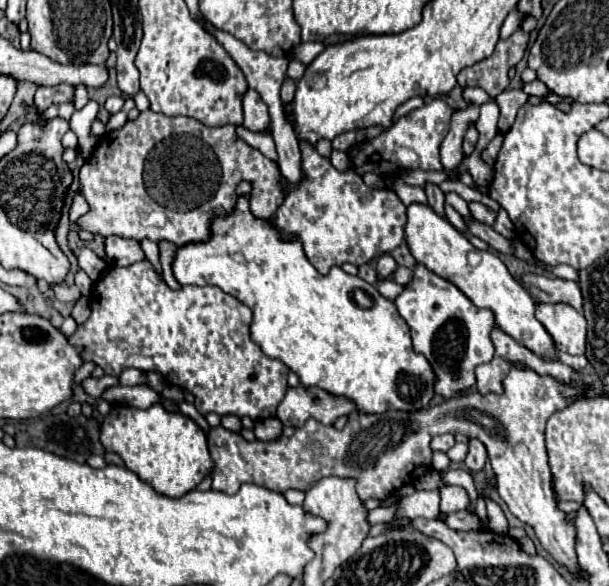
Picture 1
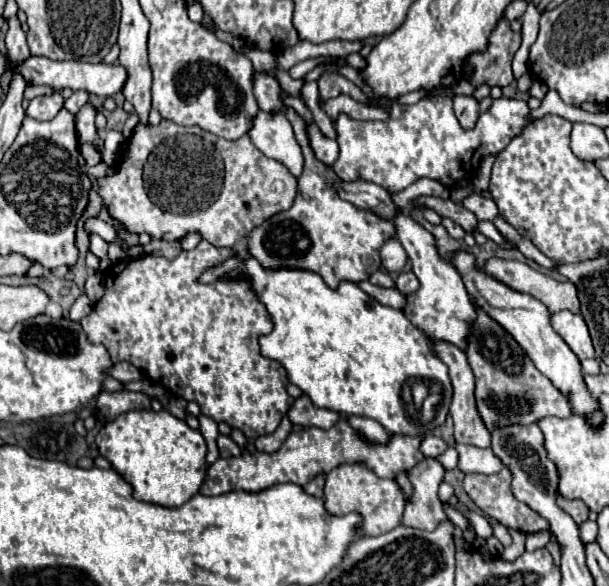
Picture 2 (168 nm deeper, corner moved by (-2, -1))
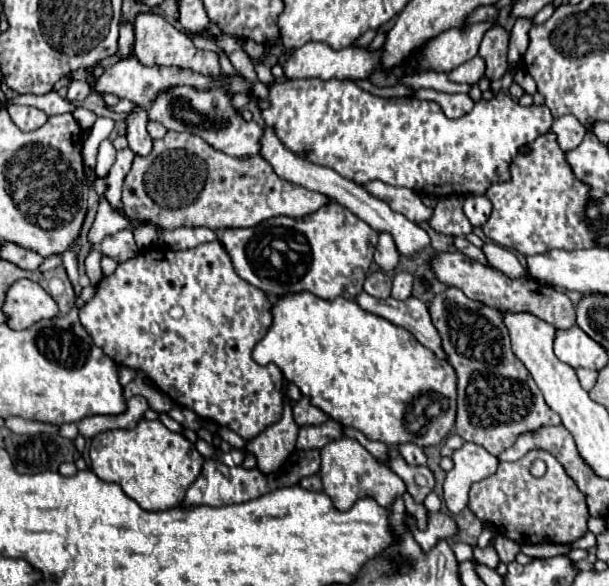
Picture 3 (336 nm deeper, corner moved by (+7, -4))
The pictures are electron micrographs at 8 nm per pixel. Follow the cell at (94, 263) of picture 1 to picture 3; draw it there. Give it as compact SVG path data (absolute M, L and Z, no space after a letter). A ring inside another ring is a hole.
M93 249L85 259L85 271L87 271L87 277L91 279L93 287L103 279L103 271L101 271L99 263L101 263L101 251Z

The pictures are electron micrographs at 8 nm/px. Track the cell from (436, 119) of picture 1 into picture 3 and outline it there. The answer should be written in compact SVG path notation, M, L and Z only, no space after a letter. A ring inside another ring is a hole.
M293 79L293 81L279 81L275 83L271 89L269 89L269 103L265 101L259 101L261 109L263 109L263 119L265 119L265 125L271 125L275 127L279 139L283 139L283 143L287 143L287 147L291 147L291 151L295 153L301 153L305 155L307 159L311 159L313 163L317 165L323 165L323 167L329 167L333 171L337 171L339 175L343 177L349 177L349 179L355 179L357 183L369 183L369 181L383 181L387 185L393 185L393 187L407 187L407 189L413 189L415 193L419 195L433 195L433 197L447 197L447 195L467 195L467 193L477 193L477 195L483 195L487 191L487 187L495 181L507 181L509 175L507 175L507 167L511 163L511 159L515 157L515 153L519 151L519 147L523 143L529 143L531 139L537 139L539 135L547 133L553 125L553 115L551 111L547 111L547 105L541 105L541 107L521 107L517 101L513 101L509 95L505 93L497 93L491 101L477 101L473 111L463 115L461 119L447 119L445 113L441 111L441 107L435 103L435 101L419 101L419 99L413 99L413 97L401 97L401 99L383 99L383 97L375 97L367 91L363 91L361 87L357 87L353 81L341 81L341 79L329 79L329 81L323 81L323 79Z

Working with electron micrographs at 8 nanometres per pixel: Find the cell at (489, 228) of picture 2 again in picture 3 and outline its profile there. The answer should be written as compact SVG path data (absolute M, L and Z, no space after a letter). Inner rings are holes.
M449 195L441 197L435 205L433 217L429 219L429 225L441 233L441 235L469 235L473 231L469 219L463 213L463 195Z

